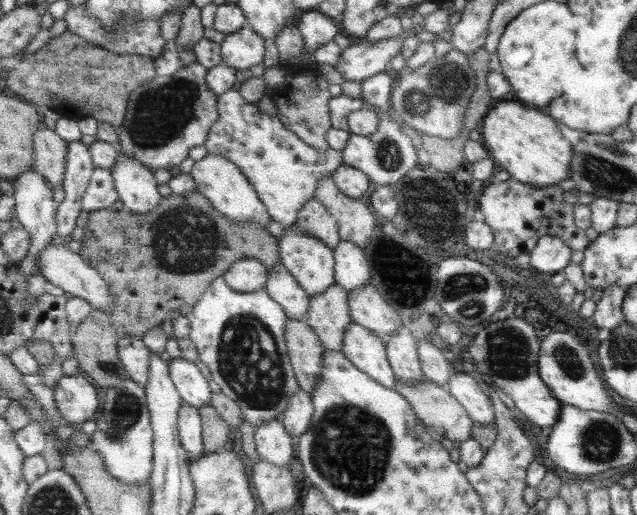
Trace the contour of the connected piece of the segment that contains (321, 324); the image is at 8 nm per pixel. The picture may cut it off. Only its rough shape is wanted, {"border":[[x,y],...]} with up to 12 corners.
{"border":[[338,283],[311,297],[307,324],[325,350],[344,350],[354,323]]}

